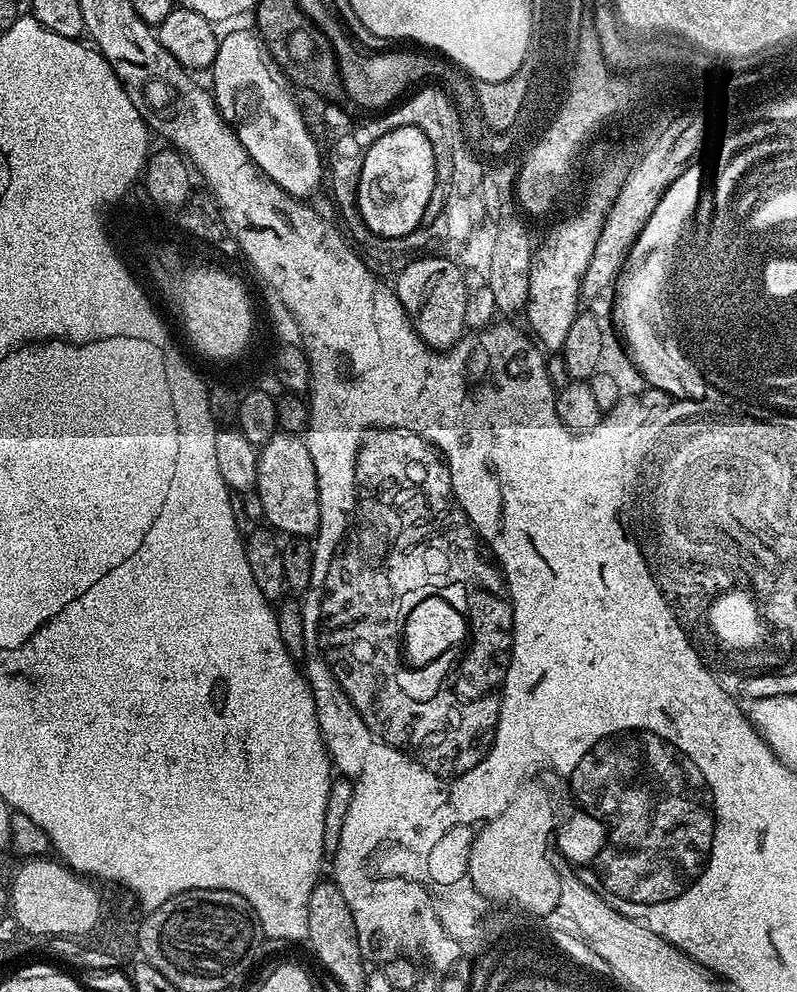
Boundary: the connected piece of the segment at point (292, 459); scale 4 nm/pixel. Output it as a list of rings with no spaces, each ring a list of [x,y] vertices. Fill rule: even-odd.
[[[277,431],[263,444],[258,452],[258,478],[254,496],[260,499],[260,508],[269,520],[267,523],[277,533],[285,532],[288,538],[315,537],[320,531],[318,478],[314,470],[314,458],[310,458],[310,450],[303,439],[291,432]]]

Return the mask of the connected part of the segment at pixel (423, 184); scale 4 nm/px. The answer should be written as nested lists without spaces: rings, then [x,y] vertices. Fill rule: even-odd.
[[[404,125],[383,134],[358,164],[356,206],[365,227],[376,236],[404,236],[421,227],[431,191],[438,184],[435,156],[427,136]]]

